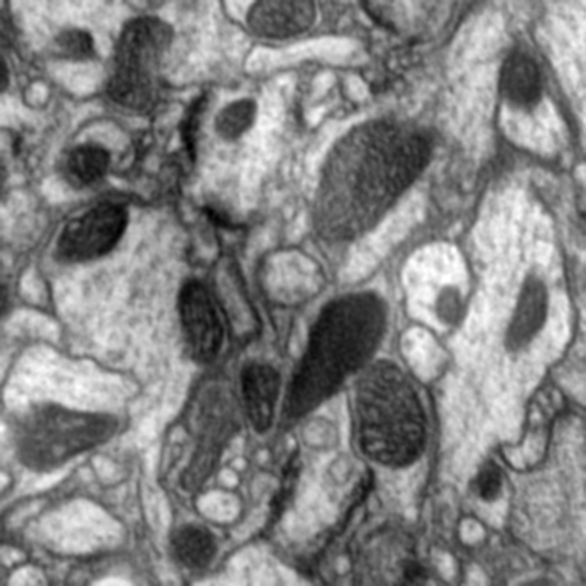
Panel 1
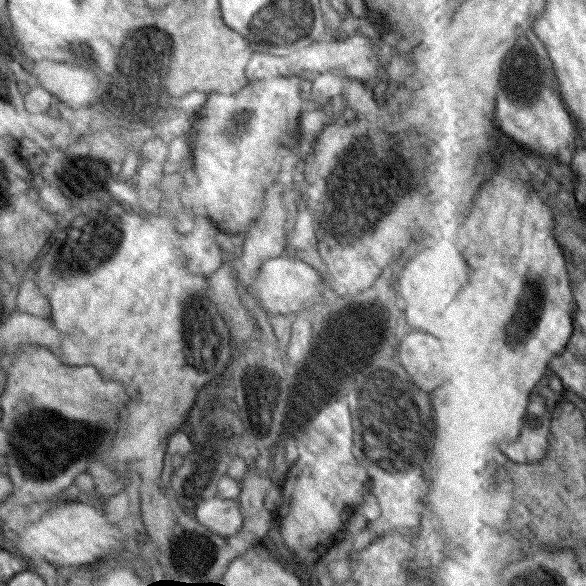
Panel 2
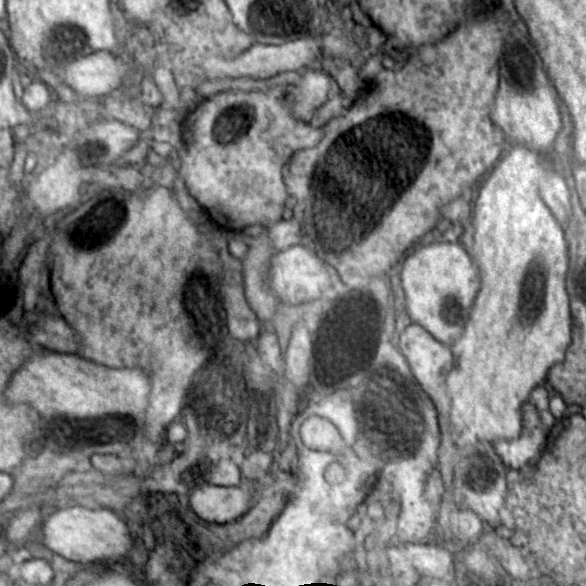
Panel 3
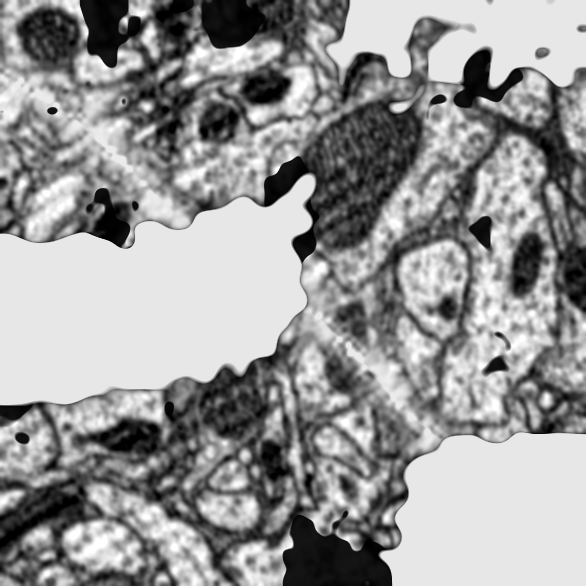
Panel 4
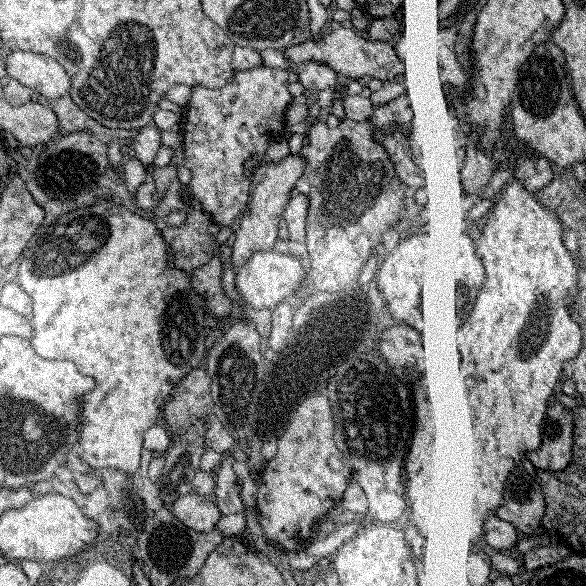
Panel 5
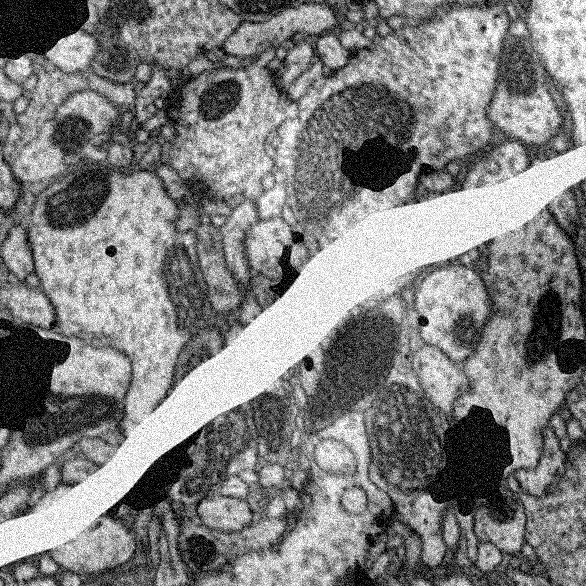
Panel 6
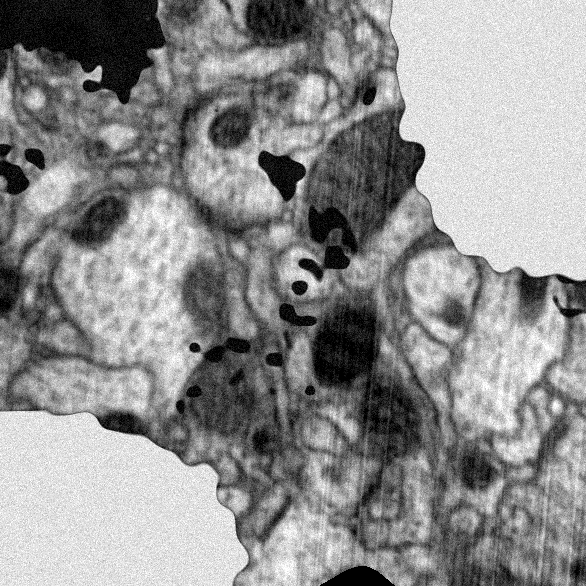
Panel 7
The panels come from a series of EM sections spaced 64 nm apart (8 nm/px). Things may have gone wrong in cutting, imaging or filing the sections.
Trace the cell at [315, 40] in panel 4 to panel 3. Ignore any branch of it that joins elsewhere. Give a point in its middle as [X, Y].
[346, 75]

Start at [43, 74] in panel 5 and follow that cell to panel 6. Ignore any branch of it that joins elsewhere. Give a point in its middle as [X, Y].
[70, 50]

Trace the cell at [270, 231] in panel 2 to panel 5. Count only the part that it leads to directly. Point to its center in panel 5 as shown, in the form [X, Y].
[270, 188]

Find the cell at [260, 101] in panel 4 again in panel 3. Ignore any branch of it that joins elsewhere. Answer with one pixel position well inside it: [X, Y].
[312, 92]

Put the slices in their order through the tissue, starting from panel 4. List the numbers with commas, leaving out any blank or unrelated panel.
4, 7, 3, 6, 1, 2, 5

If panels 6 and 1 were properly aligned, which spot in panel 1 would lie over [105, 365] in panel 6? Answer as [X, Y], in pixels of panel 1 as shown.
[119, 386]

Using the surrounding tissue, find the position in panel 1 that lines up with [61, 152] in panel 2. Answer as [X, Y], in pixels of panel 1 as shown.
[61, 144]

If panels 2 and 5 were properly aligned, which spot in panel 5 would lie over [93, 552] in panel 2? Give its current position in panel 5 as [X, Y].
[75, 545]

